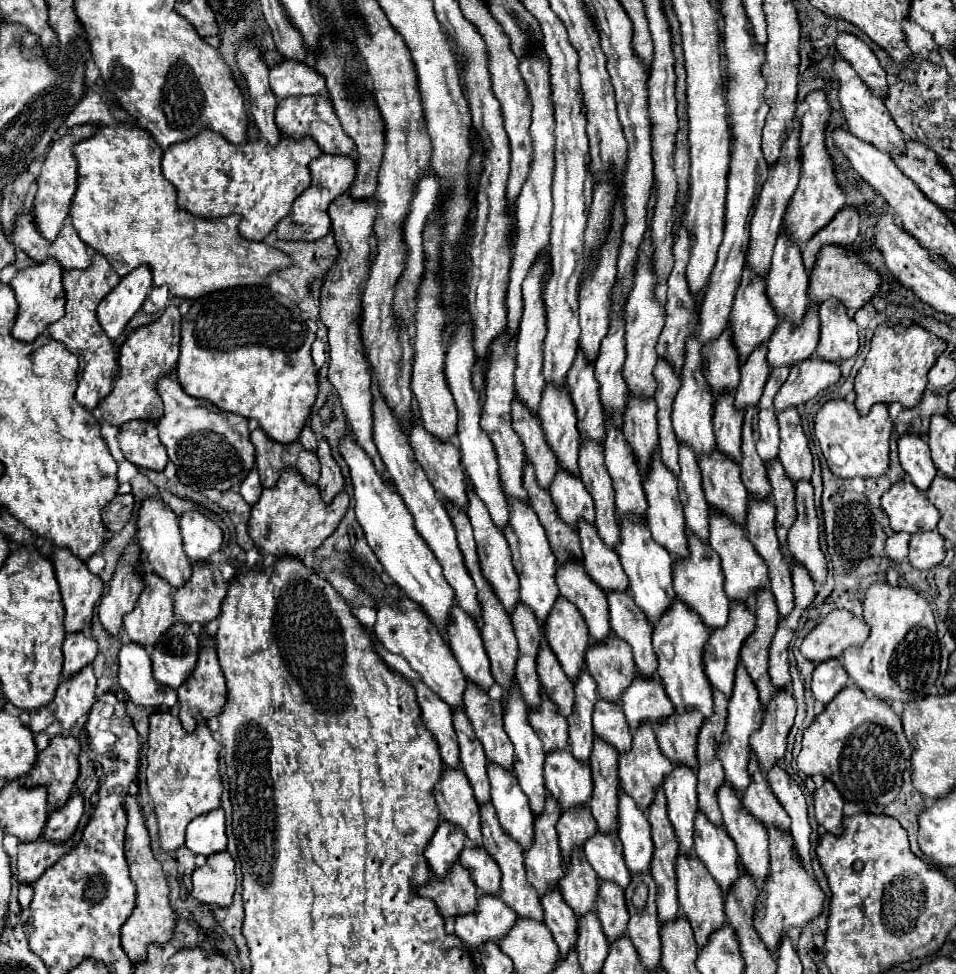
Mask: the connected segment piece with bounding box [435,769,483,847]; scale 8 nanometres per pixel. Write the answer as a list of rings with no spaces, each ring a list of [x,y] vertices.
[[[445,769],[435,785],[435,799],[445,821],[461,827],[475,847],[483,847],[479,829],[479,805],[461,769]]]

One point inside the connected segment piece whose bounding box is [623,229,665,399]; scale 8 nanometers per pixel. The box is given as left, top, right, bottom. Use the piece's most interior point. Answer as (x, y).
(644, 318)

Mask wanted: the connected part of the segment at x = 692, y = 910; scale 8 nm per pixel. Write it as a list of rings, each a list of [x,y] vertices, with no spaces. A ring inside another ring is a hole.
[[[681,853],[677,857],[677,891],[679,891],[679,905],[683,907],[683,915],[693,927],[699,949],[703,949],[707,945],[709,937],[725,925],[723,893],[699,859],[695,859],[693,855],[681,855]]]

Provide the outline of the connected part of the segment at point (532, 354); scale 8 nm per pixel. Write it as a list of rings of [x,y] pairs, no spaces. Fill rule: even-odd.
[[[539,257],[537,263],[529,269],[525,281],[523,281],[523,319],[517,333],[517,369],[515,369],[515,399],[521,401],[533,415],[537,415],[537,407],[545,389],[545,379],[541,375],[543,367],[543,339],[545,339],[545,305],[541,299],[541,277],[543,277],[545,261]]]

